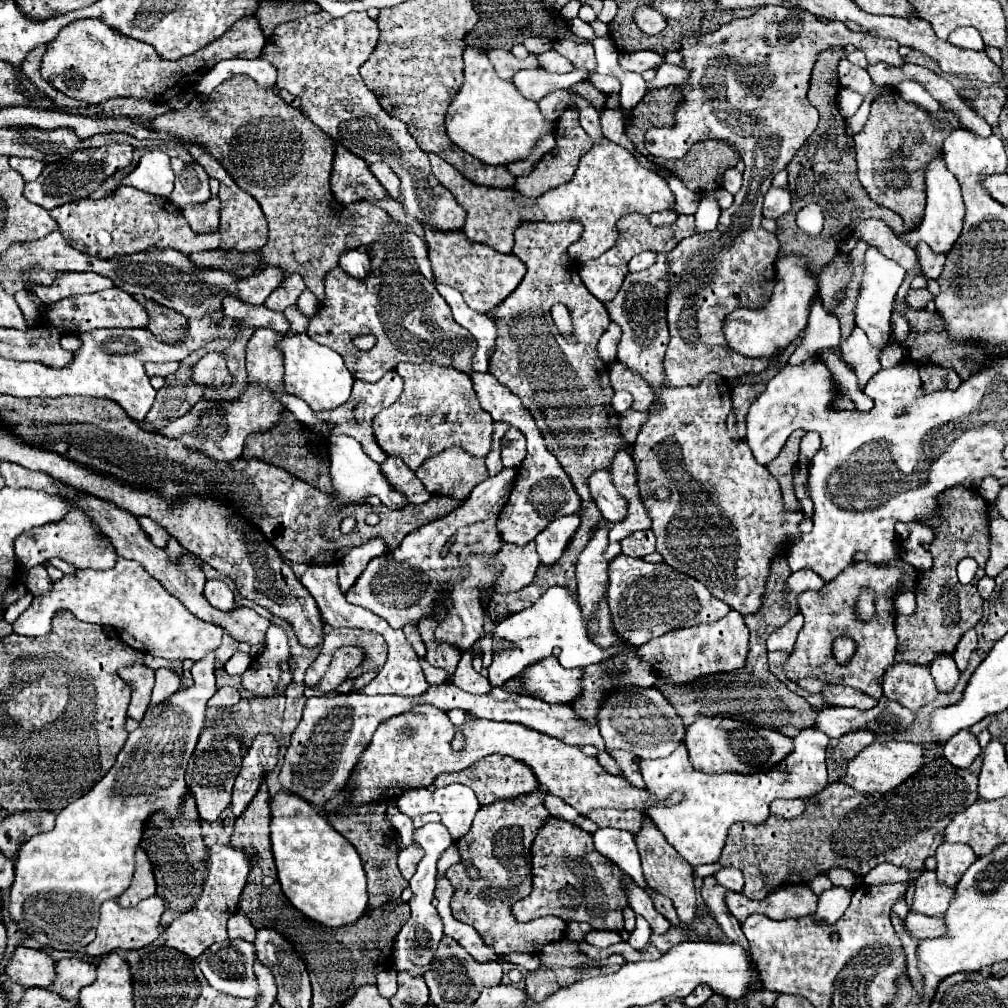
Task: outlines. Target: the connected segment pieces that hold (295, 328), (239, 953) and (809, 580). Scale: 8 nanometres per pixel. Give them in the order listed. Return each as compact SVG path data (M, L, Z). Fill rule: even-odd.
M289 306L285 308L285 316L291 324L291 332L305 332L309 326L309 318L297 308L297 306Z
M225 940L219 944L213 944L209 950L205 950L199 958L199 966L207 978L207 982L229 994L229 996L239 996L239 998L257 998L257 980L253 972L253 962L255 962L255 946L245 940Z
M809 568L793 572L789 576L789 580L787 580L787 590L785 590L785 600L787 600L789 608L797 608L797 598L799 598L801 592L805 592L809 588L819 590L823 584L825 584L825 580L817 572L809 570Z

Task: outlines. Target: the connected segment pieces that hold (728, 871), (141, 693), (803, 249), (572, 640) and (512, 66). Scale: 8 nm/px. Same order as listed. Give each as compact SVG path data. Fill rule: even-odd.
M721 868L715 878L719 880L719 884L723 884L725 888L733 890L733 892L741 892L743 890L743 874L737 868Z
M129 664L119 668L119 676L131 688L131 704L127 716L133 720L141 720L151 700L151 690L155 684L155 672L145 664Z
M829 48L825 52L821 52L821 56L815 62L813 74L811 74L811 88L809 88L809 102L819 110L821 120L817 130L813 132L813 136L801 146L801 150L797 152L797 156L791 160L791 164L787 166L789 172L789 192L793 198L793 210L785 216L795 218L795 214L799 210L803 210L807 204L815 202L823 208L823 216L825 216L825 226L821 230L821 234L817 236L809 236L803 230L799 230L799 226L795 222L785 222L785 220L777 220L779 230L777 230L777 238L781 242L781 256L785 254L797 254L797 256L805 256L809 260L809 266L815 274L821 272L821 268L839 252L839 244L843 238L847 238L855 226L863 220L863 218L881 218L885 220L893 232L897 236L909 232L911 228L907 228L903 224L903 218L889 210L883 208L879 204L875 204L867 190L861 186L861 182L857 180L857 164L855 164L855 144L853 138L845 134L845 120L839 116L837 110L837 64L843 56L843 48Z
M553 588L533 606L501 620L493 632L493 662L489 666L489 682L491 686L503 686L507 680L519 676L527 666L537 664L551 656L553 648L561 648L561 666L563 668L579 668L587 664L603 664L609 658L629 652L623 644L615 644L611 648L599 648L585 634L581 608L577 600L563 588ZM501 642L509 642L511 646L503 646Z
M495 48L487 50L485 54L487 54L487 58L491 60L491 64L495 66L495 72L501 78L511 78L513 72L523 70L523 68L539 68L537 66L537 56L533 56L533 54L529 58L525 58L525 60L517 60L511 52L507 52L507 50L495 50ZM505 72L509 72L509 74L505 76Z

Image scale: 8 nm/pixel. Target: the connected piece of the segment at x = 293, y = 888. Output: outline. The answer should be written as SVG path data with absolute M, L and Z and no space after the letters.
M281 790L269 798L269 808L273 856L283 894L289 902L311 920L329 928L357 922L367 910L367 878L353 844L315 806L297 794Z

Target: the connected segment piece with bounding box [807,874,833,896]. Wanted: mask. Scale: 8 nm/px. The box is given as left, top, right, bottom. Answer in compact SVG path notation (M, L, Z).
M821 874L821 876L815 876L813 880L809 880L807 882L807 886L819 896L821 892L825 892L825 890L829 890L829 888L833 888L833 884L831 884L831 880L825 876L825 874Z

